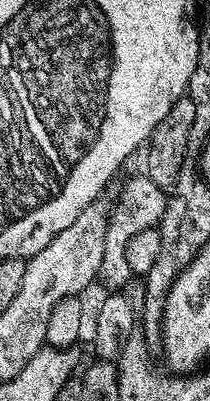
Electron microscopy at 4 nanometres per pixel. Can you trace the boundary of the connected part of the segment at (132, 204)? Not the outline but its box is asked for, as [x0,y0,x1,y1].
[98,176,168,292]

